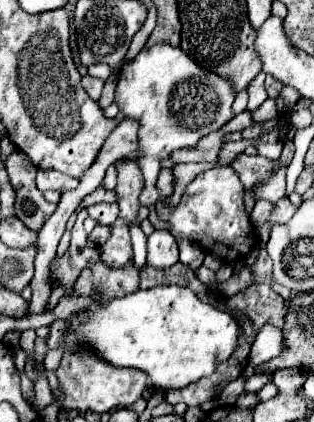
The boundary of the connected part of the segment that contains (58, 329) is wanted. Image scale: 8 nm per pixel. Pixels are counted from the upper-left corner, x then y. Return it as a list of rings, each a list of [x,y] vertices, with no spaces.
[[[56,319],[52,325],[50,325],[50,334],[46,340],[47,346],[50,349],[56,349],[62,335],[64,335],[64,329],[66,329],[66,319]]]

